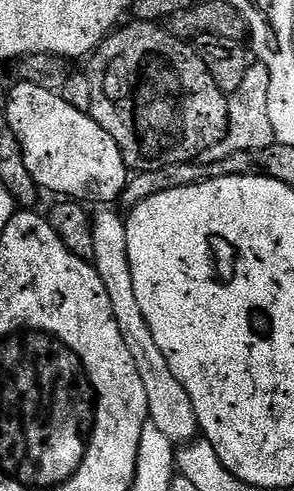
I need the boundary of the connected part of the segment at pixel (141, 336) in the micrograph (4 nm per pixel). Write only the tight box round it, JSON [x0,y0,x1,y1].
[91,210,199,446]

